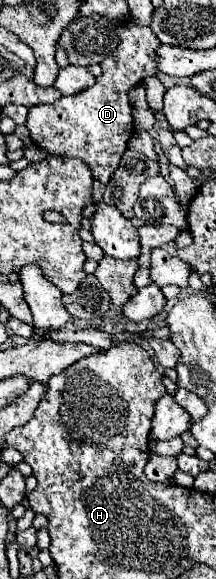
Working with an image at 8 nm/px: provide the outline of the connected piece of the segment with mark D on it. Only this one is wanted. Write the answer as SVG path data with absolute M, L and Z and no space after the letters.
M120 24L118 34L122 38L120 46L112 56L102 62L102 74L96 84L84 92L64 96L54 104L40 104L28 108L26 128L30 130L32 142L46 150L48 154L78 156L86 160L98 182L108 184L110 176L116 172L122 154L128 150L128 140L134 132L132 126L132 106L128 100L128 90L138 86L144 78L154 76L154 48L158 48L158 38L146 26Z

